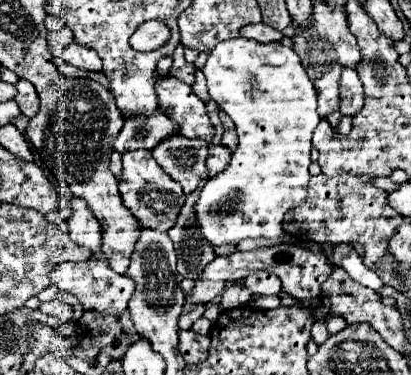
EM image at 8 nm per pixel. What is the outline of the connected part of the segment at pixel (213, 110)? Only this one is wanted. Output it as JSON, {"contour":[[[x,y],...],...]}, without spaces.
{"contour":[[[210,99],[206,103],[206,110],[207,114],[210,115],[211,123],[213,124],[215,129],[215,137],[213,137],[213,141],[215,141],[215,143],[221,143],[221,135],[223,135],[223,125],[219,118],[220,108],[217,103],[215,103],[215,101]]]}

